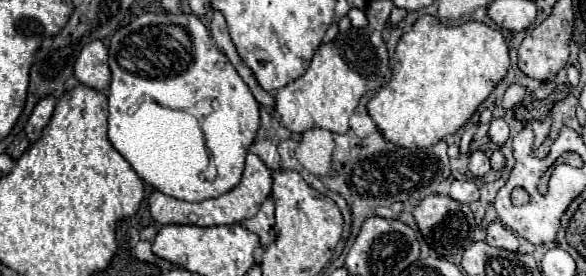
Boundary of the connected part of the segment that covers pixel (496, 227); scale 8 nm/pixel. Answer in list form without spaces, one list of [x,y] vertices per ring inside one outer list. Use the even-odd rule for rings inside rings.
[[[499,221],[489,223],[489,227],[487,227],[487,243],[493,245],[493,247],[499,247],[499,249],[507,249],[507,251],[517,251],[517,247],[519,247],[517,235]]]

